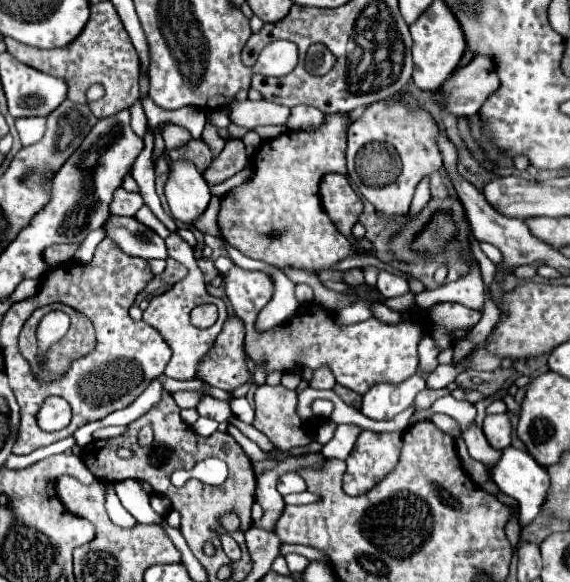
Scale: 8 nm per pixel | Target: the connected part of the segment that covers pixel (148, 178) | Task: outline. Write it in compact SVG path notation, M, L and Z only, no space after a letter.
M152 129L146 131L146 137L144 137L144 149L140 153L140 157L134 161L134 167L132 167L132 177L136 179L136 183L140 185L140 191L142 191L142 197L144 197L144 203L154 211L154 215L170 229L170 231L176 231L176 223L170 215L166 215L160 207L160 199L154 191L154 161L152 161L152 145L154 145L154 137L152 137Z

